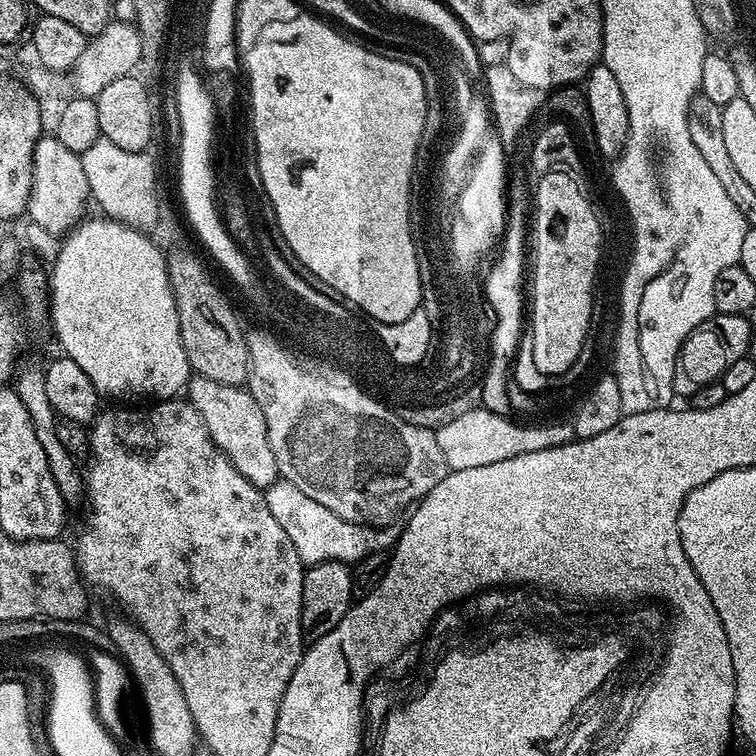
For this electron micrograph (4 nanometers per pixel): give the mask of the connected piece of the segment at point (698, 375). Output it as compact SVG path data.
M720 313L710 317L702 326L698 326L682 342L674 366L672 390L677 397L691 398L695 392L707 384L715 384L738 362L738 358L749 355L752 344L753 321L747 315L738 313Z

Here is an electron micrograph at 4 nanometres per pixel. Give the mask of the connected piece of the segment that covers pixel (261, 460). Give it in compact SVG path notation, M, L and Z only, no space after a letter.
M193 375L188 381L186 399L195 406L210 438L220 447L226 458L255 488L268 488L280 476L280 468L274 462L274 450L270 450L270 438L266 430L266 418L262 418L262 406L247 387L219 384L205 376Z

